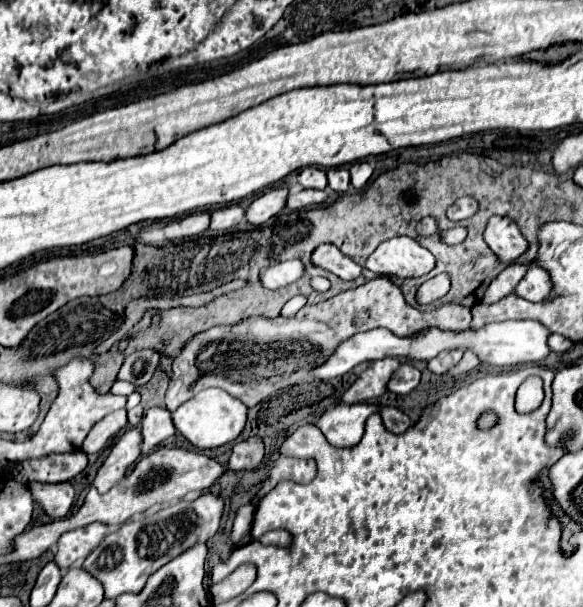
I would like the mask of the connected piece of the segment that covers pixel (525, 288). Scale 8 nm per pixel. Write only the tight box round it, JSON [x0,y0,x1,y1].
[515,264,551,302]

